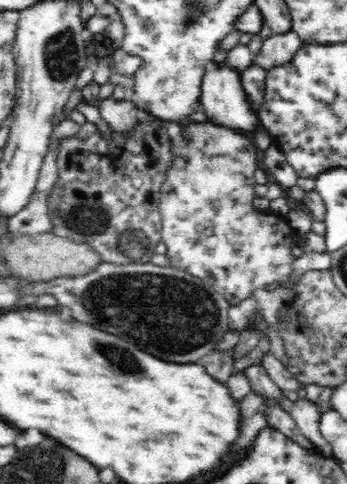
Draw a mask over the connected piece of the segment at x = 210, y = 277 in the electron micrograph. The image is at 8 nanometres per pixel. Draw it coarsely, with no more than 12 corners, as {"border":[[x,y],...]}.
{"border":[[191,123],[160,190],[176,269],[231,304],[299,238],[253,205],[254,141]]}

